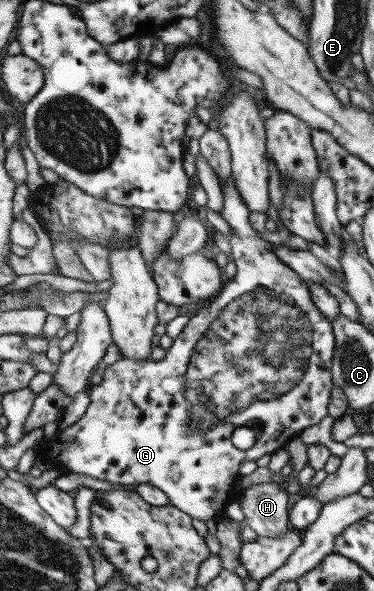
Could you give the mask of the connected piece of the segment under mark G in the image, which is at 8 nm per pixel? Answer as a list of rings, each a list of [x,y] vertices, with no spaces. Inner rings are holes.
[[[230,177],[228,181],[221,181],[221,185],[225,196],[225,207],[222,215],[233,229],[230,242],[232,245],[232,261],[237,267],[234,277],[228,281],[227,285],[219,292],[219,295],[215,296],[215,299],[197,309],[197,313],[190,318],[179,336],[173,340],[172,346],[162,360],[154,361],[149,359],[139,361],[138,359],[123,357],[112,365],[106,366],[100,384],[90,386],[89,394],[92,400],[83,417],[75,425],[65,430],[57,429],[54,435],[50,438],[44,438],[41,444],[36,447],[36,455],[45,460],[46,463],[50,463],[51,467],[61,469],[62,475],[77,473],[77,475],[87,475],[87,477],[95,477],[95,479],[102,479],[102,481],[121,486],[134,485],[137,487],[145,483],[153,485],[165,492],[169,497],[169,502],[174,507],[202,522],[216,522],[219,517],[224,517],[225,509],[227,509],[229,503],[238,502],[242,497],[242,489],[237,489],[237,484],[240,483],[241,477],[239,468],[243,466],[245,461],[257,461],[265,454],[271,455],[275,451],[285,448],[287,443],[298,437],[304,429],[321,423],[329,415],[329,401],[331,401],[331,391],[333,391],[334,385],[332,367],[334,366],[334,357],[337,350],[333,321],[314,302],[309,281],[303,279],[294,269],[283,263],[272,250],[272,243],[264,239],[262,234],[252,226],[250,222],[252,211],[243,201],[234,177]],[[223,387],[229,389],[225,397],[221,395]],[[239,427],[250,427],[257,432],[255,443],[246,450],[237,449],[233,445],[233,441],[231,441],[235,429],[239,429]]]

